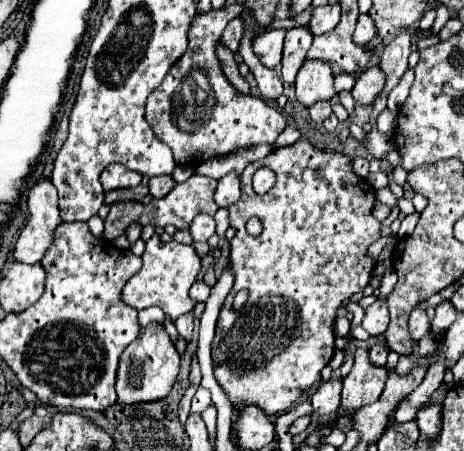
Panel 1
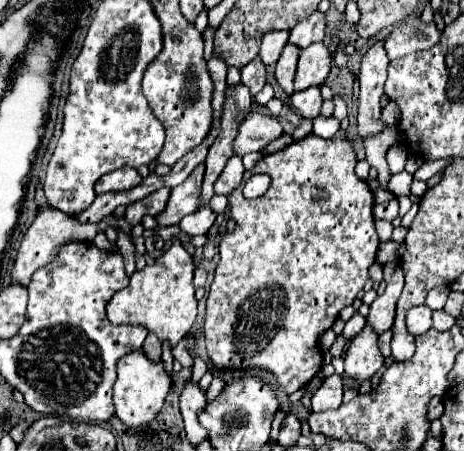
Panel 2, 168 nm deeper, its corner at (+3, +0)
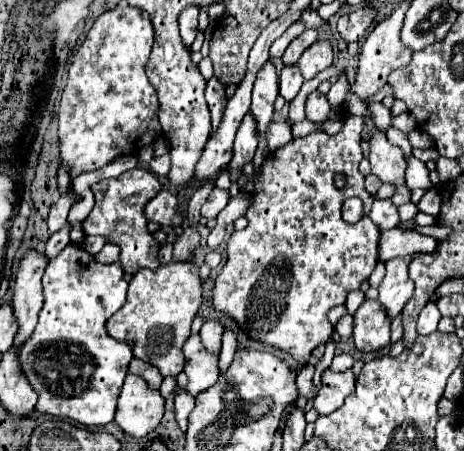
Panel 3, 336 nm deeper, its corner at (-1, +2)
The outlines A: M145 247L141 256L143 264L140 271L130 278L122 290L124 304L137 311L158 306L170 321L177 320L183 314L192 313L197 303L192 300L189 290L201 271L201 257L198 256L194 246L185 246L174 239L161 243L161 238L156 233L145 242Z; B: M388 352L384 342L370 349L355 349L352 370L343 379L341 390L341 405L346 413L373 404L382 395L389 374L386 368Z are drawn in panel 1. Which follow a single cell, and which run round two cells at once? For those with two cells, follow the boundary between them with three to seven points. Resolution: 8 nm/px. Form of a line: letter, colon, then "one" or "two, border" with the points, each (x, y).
A: one
B: two, border (369, 349), (369, 359), (374, 364), (385, 367)

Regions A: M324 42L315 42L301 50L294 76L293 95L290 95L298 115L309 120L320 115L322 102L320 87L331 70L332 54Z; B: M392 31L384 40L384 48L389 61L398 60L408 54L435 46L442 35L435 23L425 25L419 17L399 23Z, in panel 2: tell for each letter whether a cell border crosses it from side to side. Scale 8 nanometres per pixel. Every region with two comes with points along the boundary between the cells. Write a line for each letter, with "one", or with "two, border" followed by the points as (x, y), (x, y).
A: two, border (319, 87), (311, 86), (305, 90), (295, 92)
B: one

